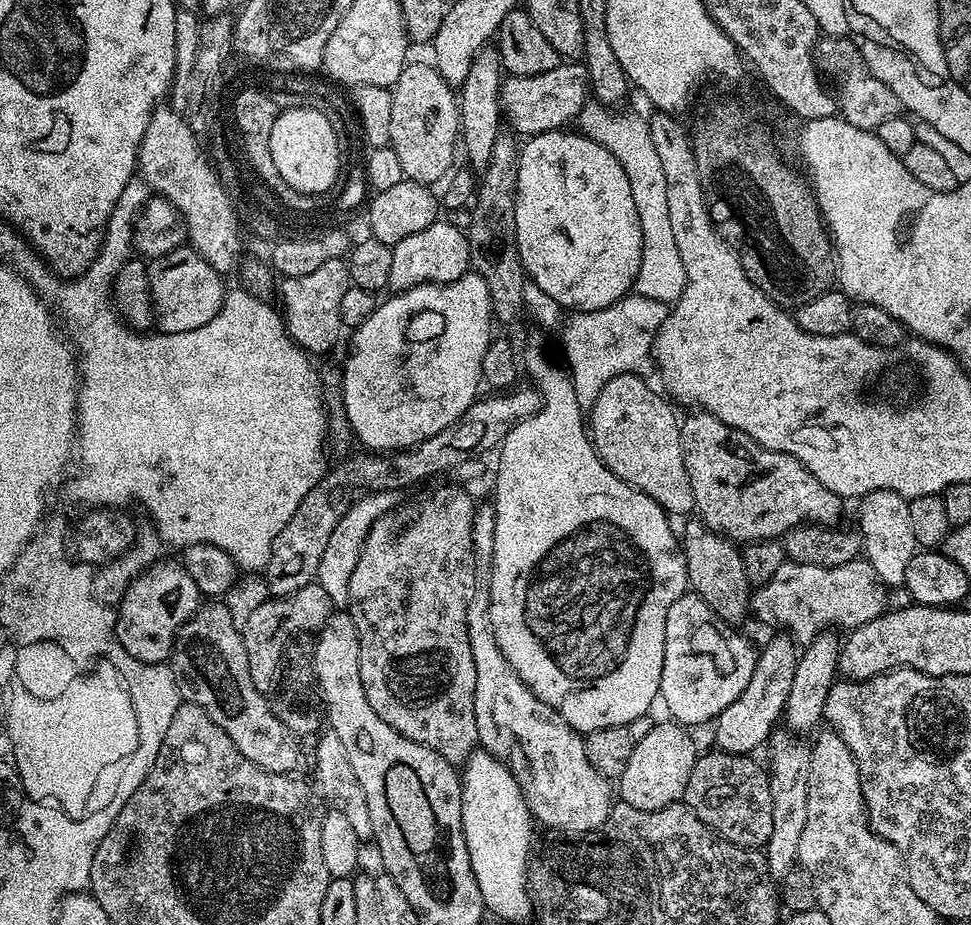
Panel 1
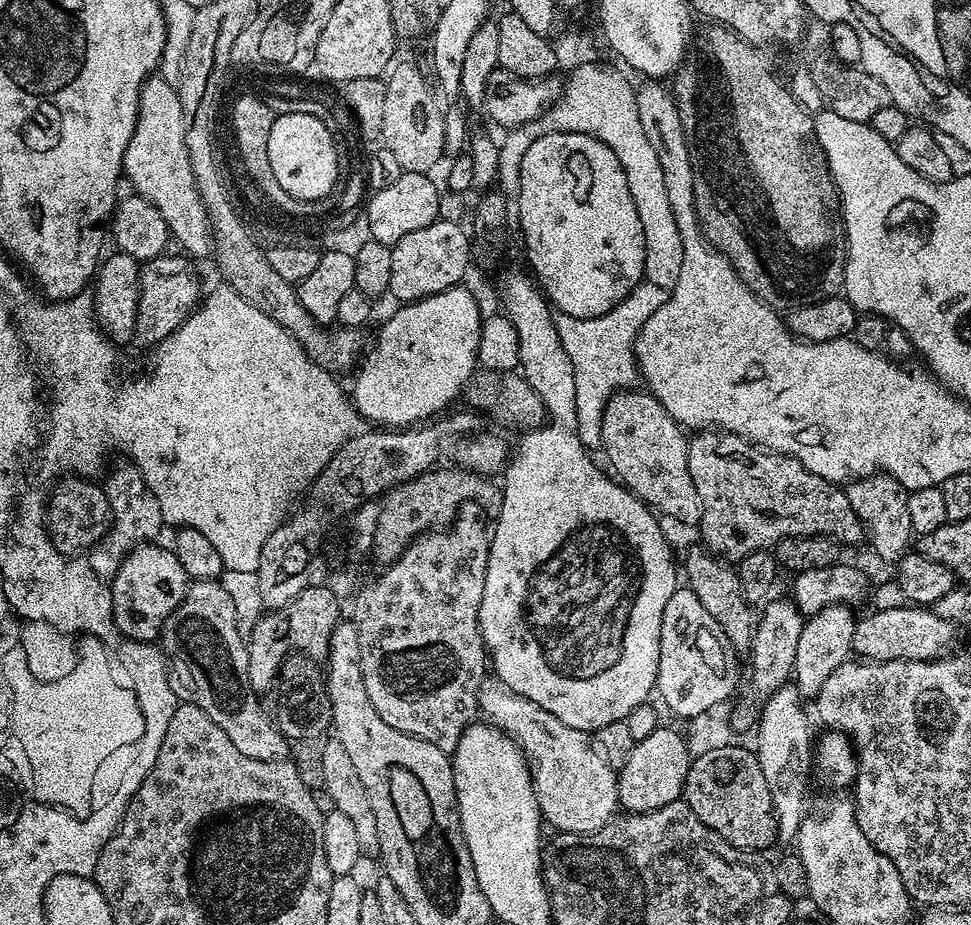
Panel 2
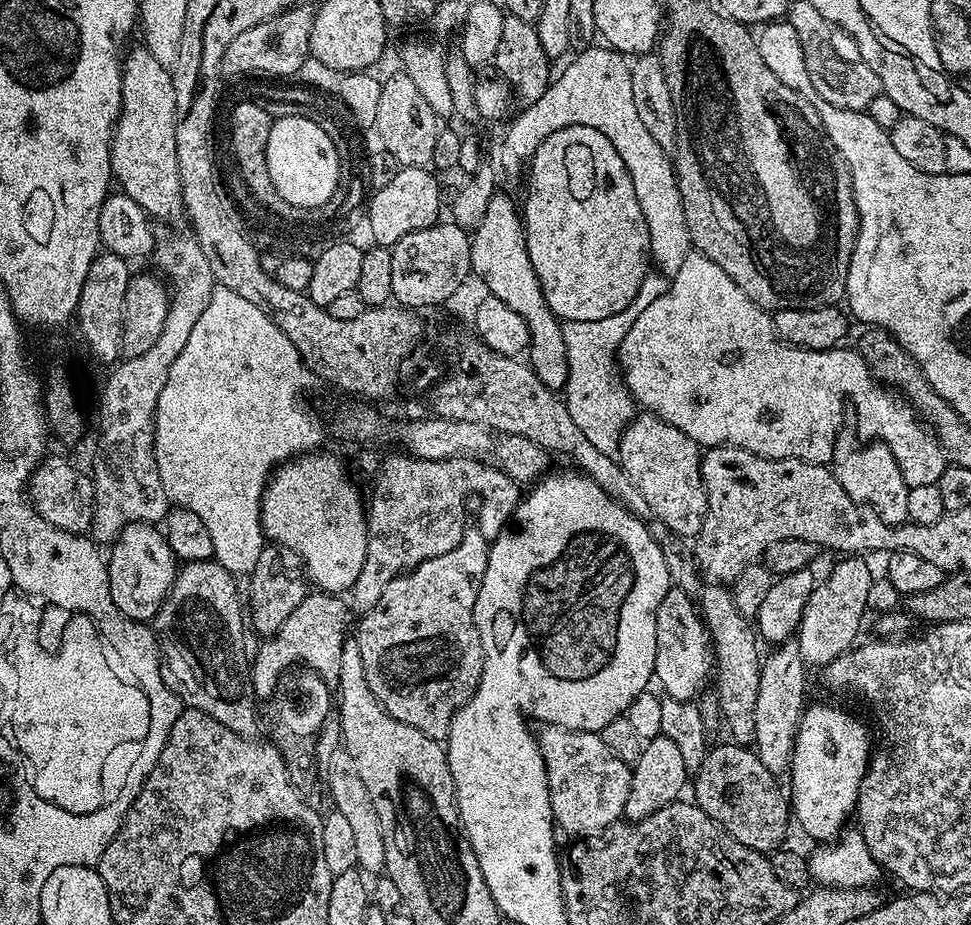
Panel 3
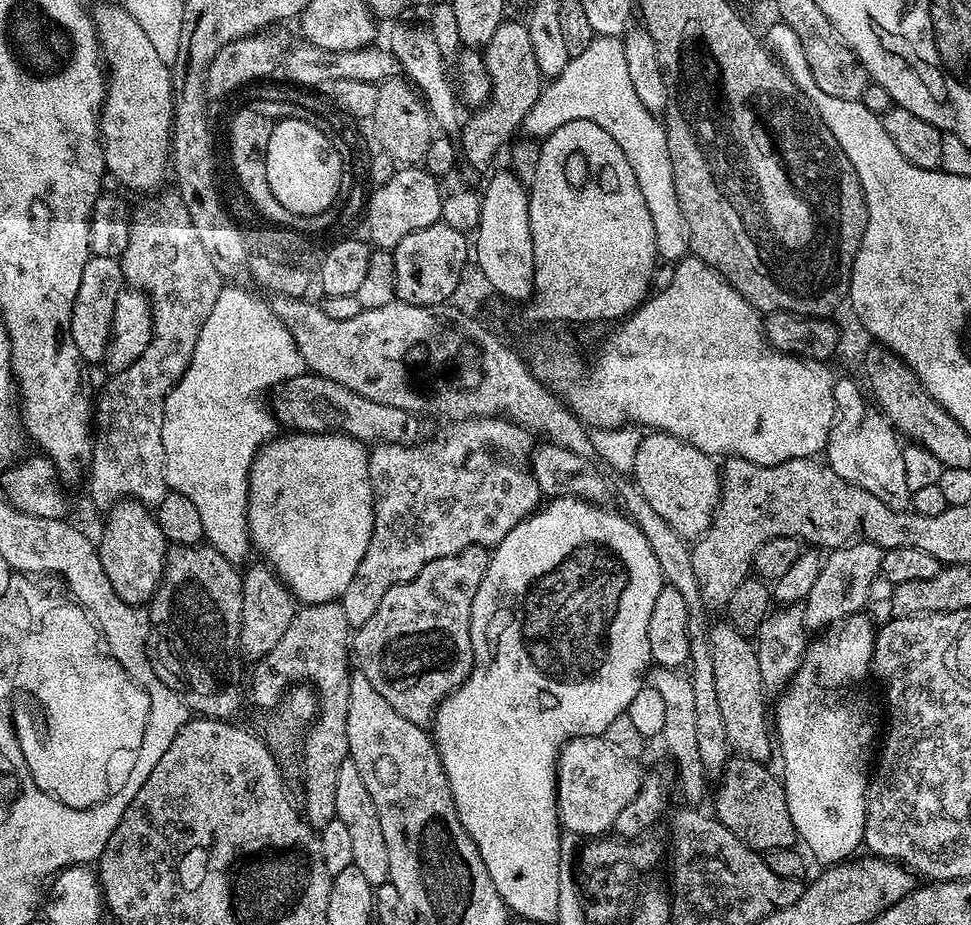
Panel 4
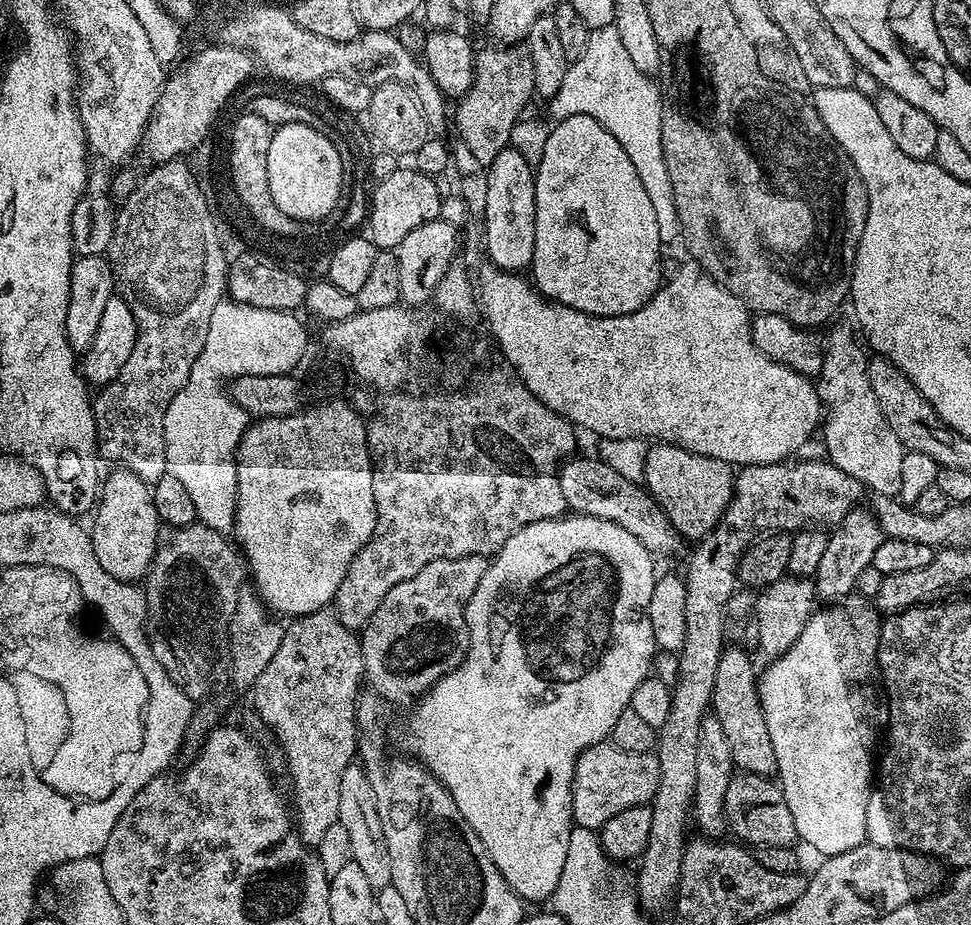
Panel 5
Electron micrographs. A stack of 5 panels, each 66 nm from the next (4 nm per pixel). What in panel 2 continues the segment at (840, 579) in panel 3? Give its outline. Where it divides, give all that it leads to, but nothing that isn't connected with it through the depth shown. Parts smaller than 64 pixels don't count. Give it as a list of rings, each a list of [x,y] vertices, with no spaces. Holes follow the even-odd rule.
[[[831,604],[804,620],[793,664],[794,683],[801,697],[814,698],[818,690],[822,690],[826,678],[830,678],[830,674],[834,674],[834,670],[853,655],[852,643],[858,616],[852,611],[847,604]]]

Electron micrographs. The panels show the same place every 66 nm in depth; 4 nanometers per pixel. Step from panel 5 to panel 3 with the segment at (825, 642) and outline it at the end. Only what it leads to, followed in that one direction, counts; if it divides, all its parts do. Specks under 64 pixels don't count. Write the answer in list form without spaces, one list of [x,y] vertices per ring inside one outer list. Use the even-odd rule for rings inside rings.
[[[824,704],[805,707],[800,720],[800,730],[796,733],[796,748],[792,751],[792,792],[790,788],[790,812],[800,823],[800,828],[816,842],[832,842],[845,831],[847,820],[853,819],[860,787],[868,772],[870,744],[868,732],[848,712],[840,708],[827,708]]]

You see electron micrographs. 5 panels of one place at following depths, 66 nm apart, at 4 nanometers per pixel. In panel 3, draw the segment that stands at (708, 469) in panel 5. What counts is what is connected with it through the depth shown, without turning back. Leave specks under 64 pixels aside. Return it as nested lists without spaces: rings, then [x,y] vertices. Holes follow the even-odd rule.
[[[640,415],[628,423],[620,436],[620,467],[630,474],[630,482],[638,486],[655,519],[679,536],[694,538],[702,530],[708,505],[700,473],[701,445],[695,444],[689,436],[682,434],[682,430],[670,426],[670,422],[660,416]]]

